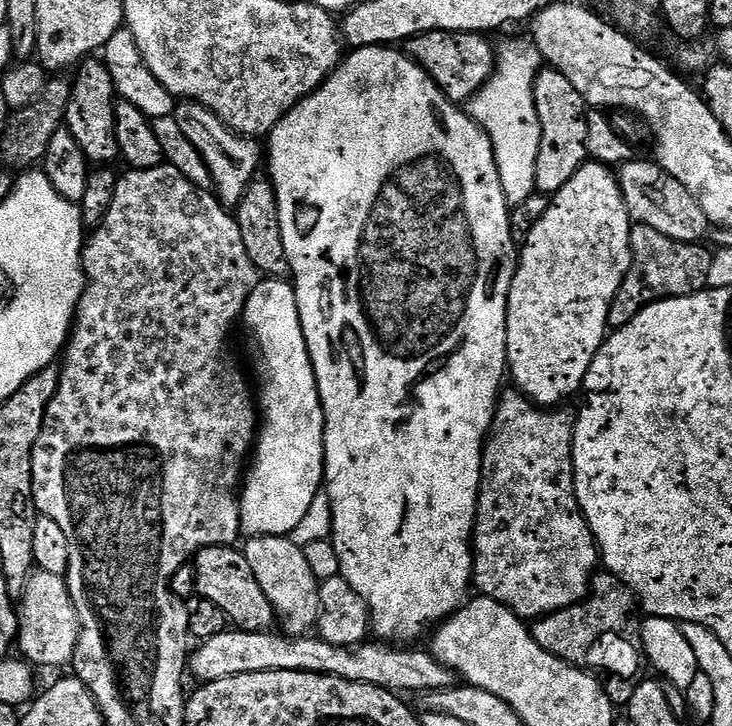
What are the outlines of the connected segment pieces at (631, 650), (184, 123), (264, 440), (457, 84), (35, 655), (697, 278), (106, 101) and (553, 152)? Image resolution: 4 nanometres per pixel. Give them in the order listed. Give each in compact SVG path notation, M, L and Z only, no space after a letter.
M600 570L591 577L584 599L568 608L539 617L531 625L530 631L534 642L538 642L542 650L599 677L612 705L627 706L630 698L634 698L634 690L638 690L646 676L644 647L640 641L641 623L642 616L635 594L617 576Z
M191 102L177 103L175 117L182 134L190 138L194 150L202 154L206 166L212 175L214 195L225 208L234 210L242 202L242 194L246 194L246 186L257 179L256 167L261 167L262 152L255 148L251 139L245 138L238 132L233 132L216 117L206 106Z
M284 278L261 279L244 303L242 324L248 327L252 352L256 355L254 384L258 389L258 435L254 441L250 467L242 480L240 531L248 538L288 536L294 526L302 522L302 517L310 510L310 502L321 495L324 487L324 411L316 389L312 359L302 334L295 287Z
M423 32L407 41L406 52L417 66L444 91L444 97L460 106L472 99L496 68L496 48L479 32Z
M36 570L24 581L24 590L18 597L18 617L20 634L18 637L18 652L29 665L40 668L60 668L71 665L76 642L80 637L80 623L74 610L74 604L68 593L65 577L58 574L46 574Z
M633 223L630 246L632 265L610 306L609 329L626 326L646 306L659 300L695 296L708 288L712 252L704 249L703 243L678 242L674 238L666 238L666 234L658 234L658 230L650 230L650 226Z
M88 58L83 61L75 69L76 76L72 80L72 93L70 94L70 102L66 106L66 114L64 115L63 127L67 128L70 134L74 134L74 142L78 142L79 149L82 150L82 154L88 159L89 165L92 166L108 166L113 162L112 159L117 159L120 156L120 147L118 146L118 138L116 137L116 106L118 103L118 95L114 84L114 78L111 77L110 70L107 68L105 61L100 58Z
M541 67L534 82L534 106L538 110L538 122L542 126L542 142L538 146L538 162L534 170L536 191L555 194L589 159L586 142L586 122L590 111L582 94L574 90L570 78L556 68Z

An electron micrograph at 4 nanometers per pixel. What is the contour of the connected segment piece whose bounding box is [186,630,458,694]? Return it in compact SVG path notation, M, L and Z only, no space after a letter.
M229 630L222 634L214 634L214 638L203 641L200 648L191 653L188 658L187 671L200 684L218 682L222 678L234 678L238 674L258 674L259 672L277 672L278 670L294 670L295 672L313 672L323 676L333 676L342 678L350 682L362 682L366 686L378 686L387 692L405 694L404 692L416 692L423 694L453 687L457 683L458 677L452 669L440 661L431 651L411 652L408 646L393 646L388 642L365 642L362 644L331 644L320 639L316 634L305 634L302 636L289 636L279 634L275 636L275 631L266 632L241 632L239 630Z

